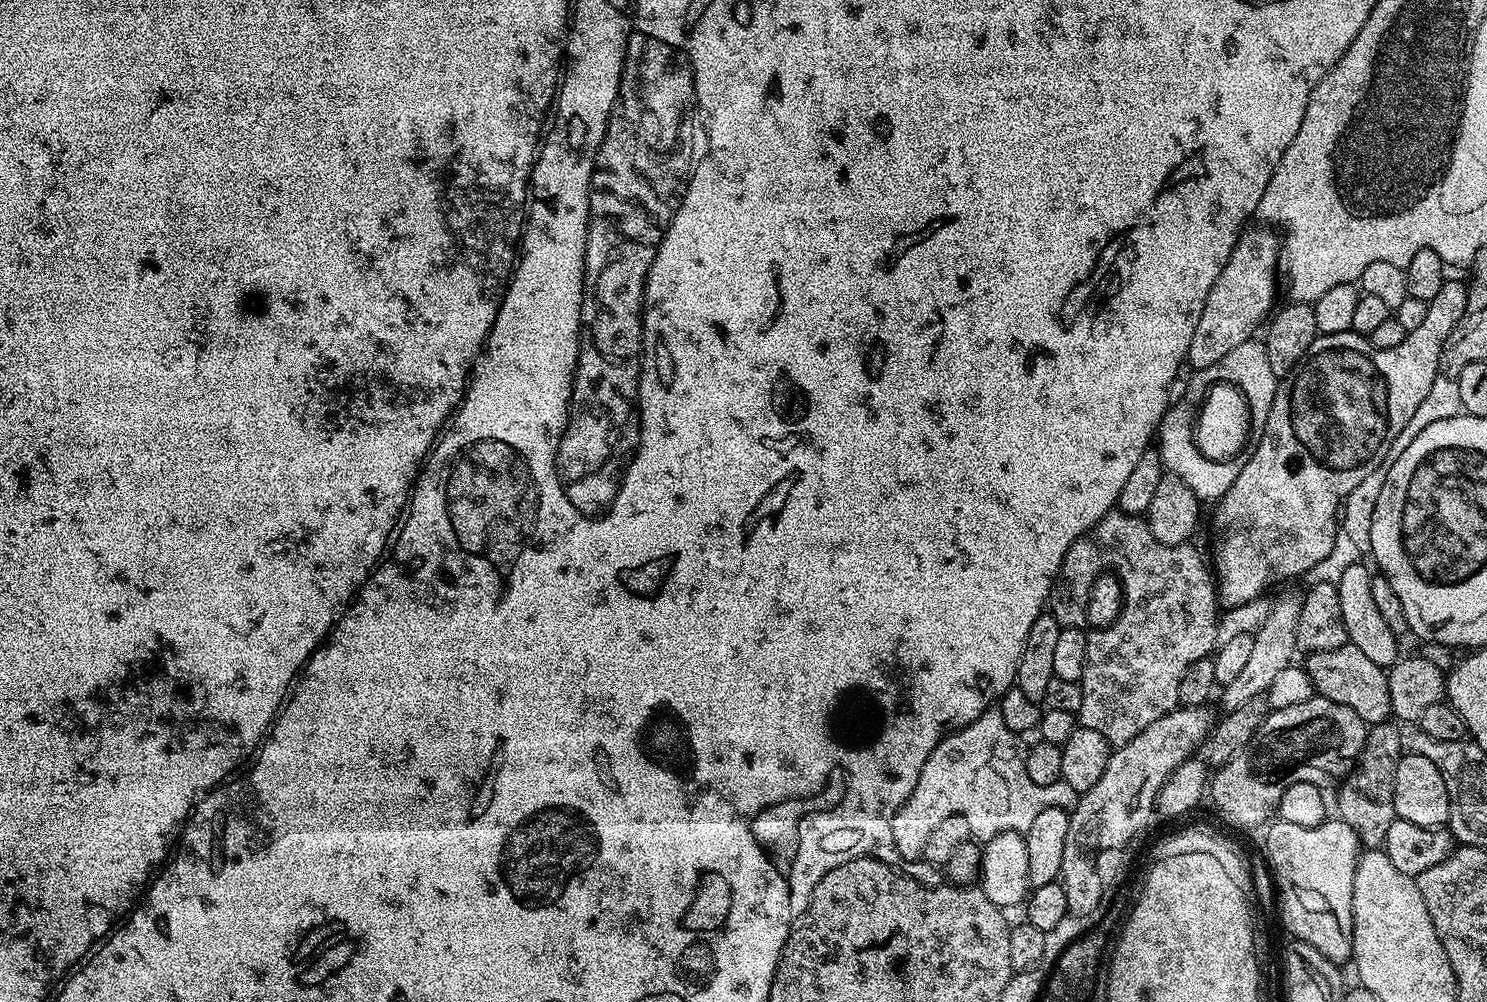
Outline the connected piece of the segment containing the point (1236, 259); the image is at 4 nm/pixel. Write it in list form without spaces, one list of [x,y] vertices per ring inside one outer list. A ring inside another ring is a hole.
[[[1249,227],[1247,230],[1240,233],[1240,240],[1235,244],[1231,245],[1228,261],[1226,266],[1222,266],[1222,274],[1218,274],[1218,282],[1214,282],[1214,286],[1210,290],[1210,294],[1206,298],[1206,306],[1202,310],[1202,318],[1198,318],[1198,326],[1194,330],[1194,338],[1190,338],[1190,350],[1188,351],[1187,364],[1190,365],[1193,370],[1199,370],[1201,368],[1209,368],[1214,366],[1222,358],[1226,358],[1226,354],[1230,354],[1230,350],[1234,350],[1234,346],[1242,346],[1242,342],[1253,339],[1257,335],[1256,327],[1263,325],[1265,321],[1269,319],[1270,313],[1273,311],[1272,303],[1276,300],[1276,272],[1278,276],[1278,265],[1280,262],[1280,245],[1278,243],[1277,237],[1272,237],[1270,233],[1263,232],[1268,231],[1263,227],[1252,228]]]

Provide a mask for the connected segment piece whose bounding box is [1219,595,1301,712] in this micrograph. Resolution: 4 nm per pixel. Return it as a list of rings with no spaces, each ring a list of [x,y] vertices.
[[[1284,596],[1268,612],[1268,617],[1260,624],[1260,629],[1254,632],[1252,636],[1252,645],[1250,646],[1250,659],[1246,666],[1238,673],[1238,678],[1234,682],[1223,685],[1219,693],[1221,709],[1224,712],[1233,712],[1238,710],[1238,706],[1246,706],[1250,698],[1258,698],[1265,695],[1274,682],[1277,674],[1282,674],[1293,663],[1292,655],[1297,655],[1296,631],[1298,630],[1298,614],[1300,613],[1301,597]]]

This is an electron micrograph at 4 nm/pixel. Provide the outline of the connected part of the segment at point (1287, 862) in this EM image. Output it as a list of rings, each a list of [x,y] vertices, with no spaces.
[[[1339,818],[1325,819],[1324,823],[1318,826],[1310,826],[1303,828],[1302,826],[1294,826],[1291,822],[1277,819],[1275,822],[1267,825],[1268,837],[1264,840],[1264,852],[1268,855],[1268,864],[1272,867],[1270,871],[1271,879],[1274,881],[1274,888],[1277,892],[1280,891],[1280,900],[1278,899],[1278,916],[1288,927],[1288,932],[1301,944],[1309,944],[1314,946],[1314,950],[1318,950],[1318,954],[1322,954],[1325,960],[1330,961],[1337,966],[1343,965],[1343,960],[1346,962],[1352,960],[1352,895],[1354,894],[1354,874],[1356,873],[1356,862],[1362,855],[1362,845],[1360,840],[1354,834],[1354,830],[1350,830],[1350,826],[1346,826],[1344,821]]]

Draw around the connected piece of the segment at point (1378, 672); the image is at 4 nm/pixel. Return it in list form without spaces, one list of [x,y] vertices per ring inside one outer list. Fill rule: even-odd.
[[[1347,643],[1334,650],[1309,652],[1306,660],[1308,660],[1306,671],[1315,695],[1325,696],[1330,702],[1338,702],[1342,706],[1350,706],[1350,710],[1354,710],[1354,714],[1358,714],[1358,718],[1362,718],[1365,725],[1368,726],[1385,723],[1392,716],[1388,673],[1385,669],[1374,666],[1374,662],[1370,662],[1370,658],[1366,658],[1366,654],[1362,654],[1362,650],[1358,650],[1358,646]]]

